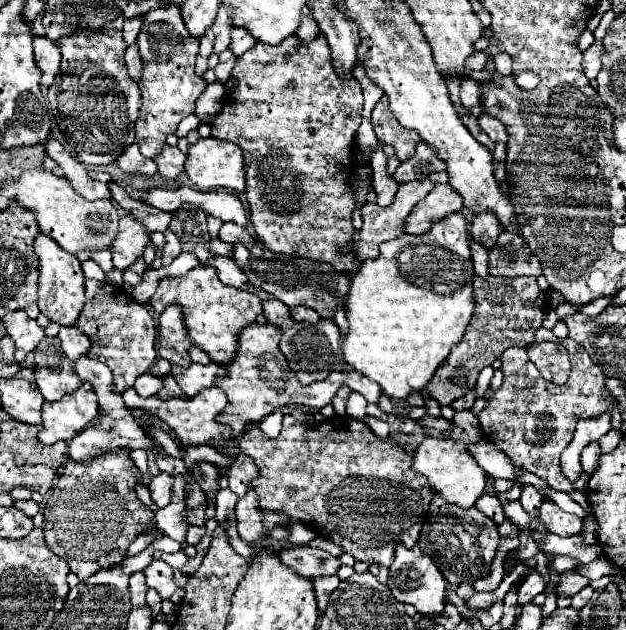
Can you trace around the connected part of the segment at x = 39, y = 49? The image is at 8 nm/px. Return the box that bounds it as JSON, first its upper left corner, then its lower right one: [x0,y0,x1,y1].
[33,37,61,87]

